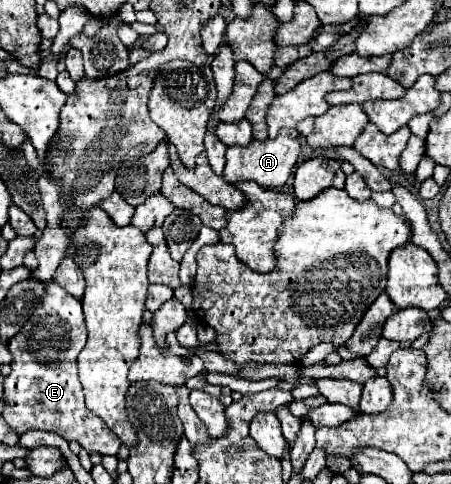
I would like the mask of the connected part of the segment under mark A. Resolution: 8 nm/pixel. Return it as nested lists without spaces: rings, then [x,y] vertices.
[[[282,129],[276,139],[266,141],[252,141],[246,147],[228,147],[226,149],[226,169],[224,169],[224,181],[236,183],[236,181],[256,181],[262,187],[268,189],[280,189],[288,183],[288,177],[292,169],[296,167],[296,159],[300,155],[300,143],[296,139],[294,129]]]

